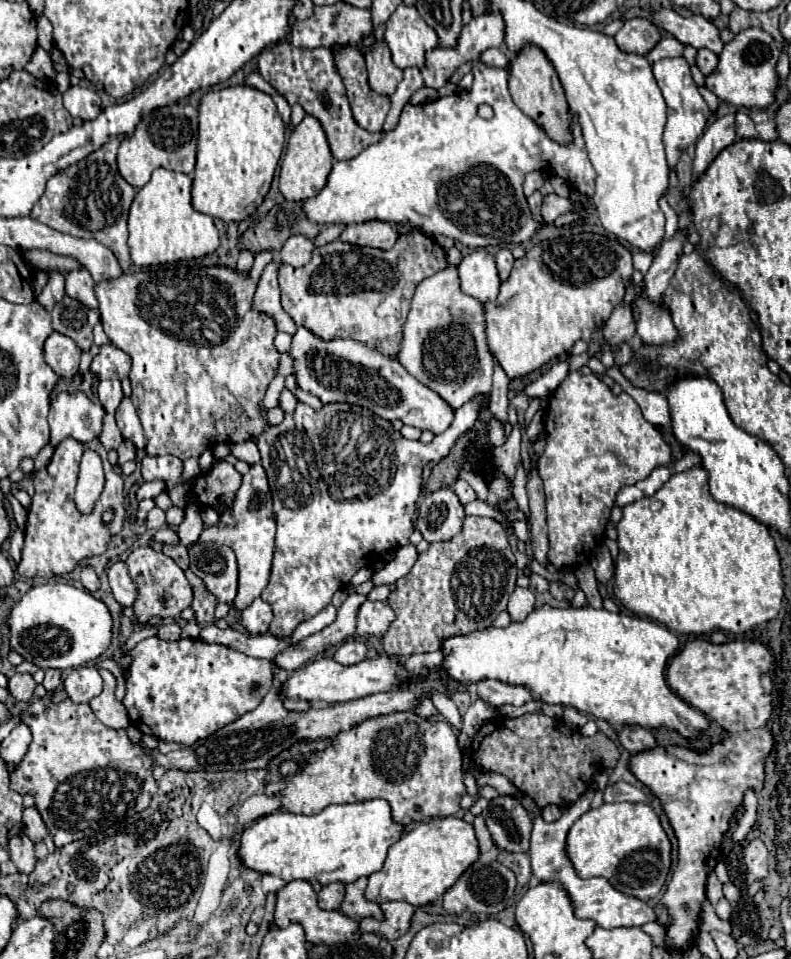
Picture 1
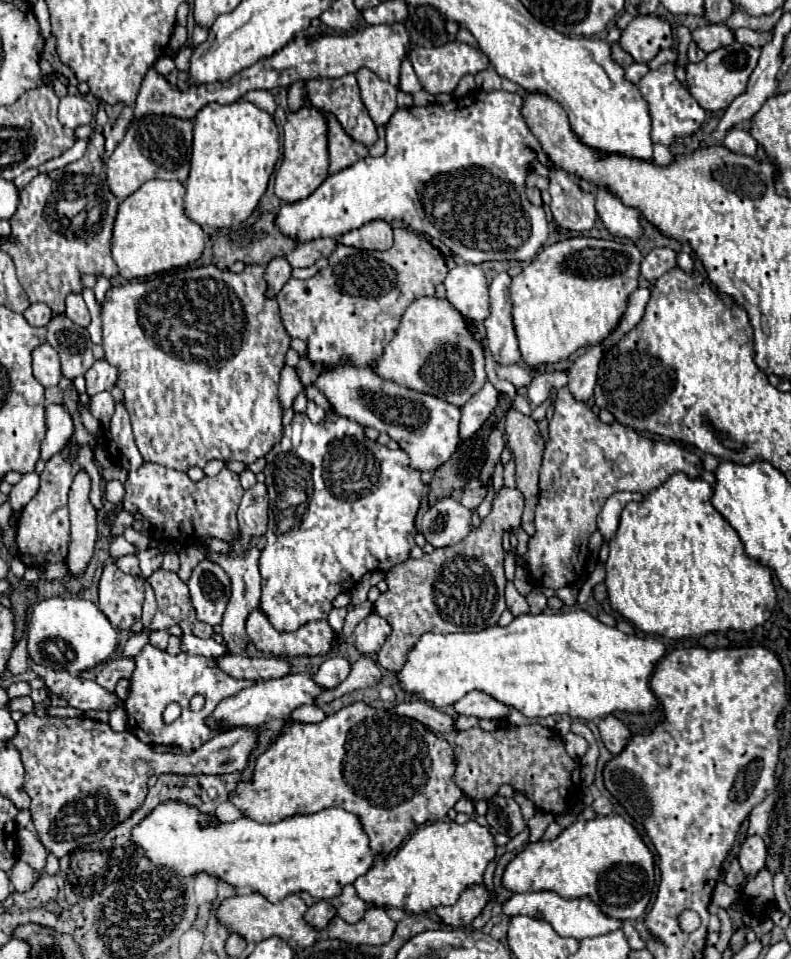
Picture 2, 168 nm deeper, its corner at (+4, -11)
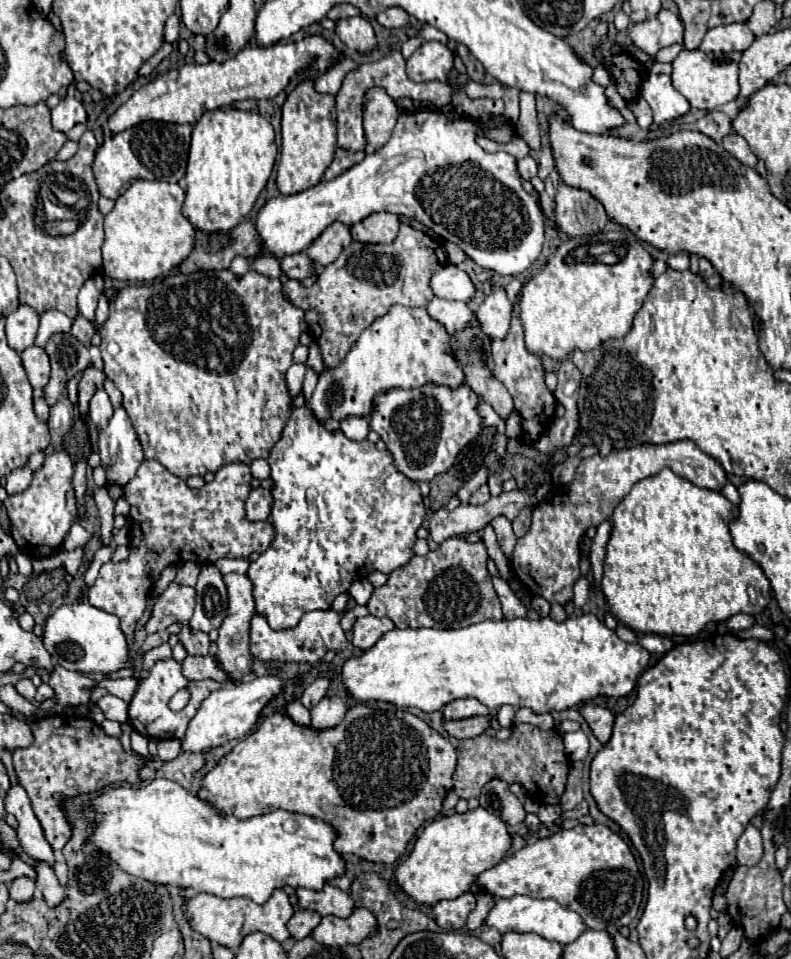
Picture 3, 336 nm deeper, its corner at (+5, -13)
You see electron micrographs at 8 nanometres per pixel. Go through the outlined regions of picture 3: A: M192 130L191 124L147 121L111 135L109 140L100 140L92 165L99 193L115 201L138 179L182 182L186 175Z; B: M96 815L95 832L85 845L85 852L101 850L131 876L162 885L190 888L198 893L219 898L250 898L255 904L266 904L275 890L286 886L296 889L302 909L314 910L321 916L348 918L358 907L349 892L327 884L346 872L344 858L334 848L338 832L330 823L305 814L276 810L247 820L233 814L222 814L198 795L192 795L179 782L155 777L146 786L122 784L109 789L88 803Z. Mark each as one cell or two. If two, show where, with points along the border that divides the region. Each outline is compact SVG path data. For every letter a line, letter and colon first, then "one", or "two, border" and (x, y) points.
A: one
B: two, border (326, 884), (317, 891), (306, 887), (298, 887), (296, 889)

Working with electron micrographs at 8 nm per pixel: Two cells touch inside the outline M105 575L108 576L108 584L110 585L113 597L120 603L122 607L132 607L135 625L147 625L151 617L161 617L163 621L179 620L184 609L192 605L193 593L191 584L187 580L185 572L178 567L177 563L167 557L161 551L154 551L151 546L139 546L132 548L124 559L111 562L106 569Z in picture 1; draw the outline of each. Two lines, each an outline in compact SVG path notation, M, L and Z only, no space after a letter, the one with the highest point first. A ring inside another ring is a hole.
M148 545L135 547L125 555L124 563L137 588L137 598L132 606L135 625L146 626L151 617L161 617L163 621L179 620L182 611L192 605L194 596L185 572L163 552L154 551Z
M124 559L111 562L106 569L105 575L108 576L108 584L110 585L113 597L120 603L122 607L132 607L135 598L137 598L137 588L133 579L129 576L127 564Z

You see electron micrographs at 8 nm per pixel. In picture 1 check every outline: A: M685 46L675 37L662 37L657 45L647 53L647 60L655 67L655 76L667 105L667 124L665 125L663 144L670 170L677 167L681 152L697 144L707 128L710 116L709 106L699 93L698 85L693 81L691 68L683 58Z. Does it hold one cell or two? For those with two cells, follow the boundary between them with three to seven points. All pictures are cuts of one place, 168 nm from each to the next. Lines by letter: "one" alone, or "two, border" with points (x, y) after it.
A: two, border (682, 57), (660, 58), (654, 65)

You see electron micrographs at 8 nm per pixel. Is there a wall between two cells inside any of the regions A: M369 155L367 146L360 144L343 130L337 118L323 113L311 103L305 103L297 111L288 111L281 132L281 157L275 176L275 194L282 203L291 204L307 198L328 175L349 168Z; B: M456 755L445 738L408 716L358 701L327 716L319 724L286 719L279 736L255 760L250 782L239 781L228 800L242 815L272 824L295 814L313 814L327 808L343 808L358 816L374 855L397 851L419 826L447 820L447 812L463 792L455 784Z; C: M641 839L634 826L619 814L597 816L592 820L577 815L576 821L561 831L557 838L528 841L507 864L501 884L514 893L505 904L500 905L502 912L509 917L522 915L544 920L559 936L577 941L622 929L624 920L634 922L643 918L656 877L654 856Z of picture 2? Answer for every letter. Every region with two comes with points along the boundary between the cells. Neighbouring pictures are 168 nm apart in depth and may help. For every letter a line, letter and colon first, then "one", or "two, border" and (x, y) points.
A: two, border (326, 113), (327, 170), (330, 173)
B: one
C: two, border (514, 893), (547, 889), (557, 892), (566, 899), (587, 896), (607, 916), (621, 921)

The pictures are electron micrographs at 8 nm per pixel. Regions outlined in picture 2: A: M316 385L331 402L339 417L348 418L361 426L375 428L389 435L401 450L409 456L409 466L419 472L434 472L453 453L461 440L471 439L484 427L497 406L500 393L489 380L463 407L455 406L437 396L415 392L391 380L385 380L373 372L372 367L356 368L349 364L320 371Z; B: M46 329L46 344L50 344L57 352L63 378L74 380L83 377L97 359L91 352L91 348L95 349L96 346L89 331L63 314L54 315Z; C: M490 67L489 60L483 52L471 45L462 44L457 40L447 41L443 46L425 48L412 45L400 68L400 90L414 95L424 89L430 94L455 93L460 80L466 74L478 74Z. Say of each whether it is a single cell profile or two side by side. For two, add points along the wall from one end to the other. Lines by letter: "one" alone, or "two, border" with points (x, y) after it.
A: two, border (462, 407), (458, 423), (458, 432), (461, 439)
B: one
C: two, border (408, 54), (411, 67), (422, 88)

